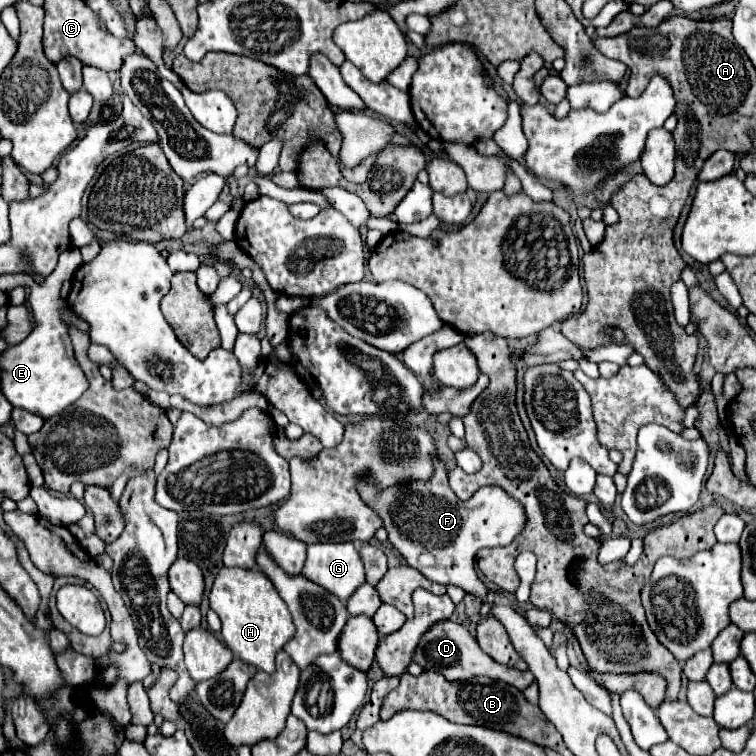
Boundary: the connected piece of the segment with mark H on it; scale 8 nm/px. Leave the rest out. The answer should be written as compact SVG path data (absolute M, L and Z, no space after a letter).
M224 566L214 580L210 608L222 620L222 638L226 646L246 664L272 674L276 652L282 650L282 646L294 636L296 628L292 624L286 602L280 598L268 576L252 568L244 570Z

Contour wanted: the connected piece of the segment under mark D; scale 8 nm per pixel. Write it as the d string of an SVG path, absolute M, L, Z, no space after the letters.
M450 620L434 624L422 636L422 640L418 644L418 650L414 654L414 662L418 662L424 670L440 672L448 680L468 680L472 676L484 676L484 678L492 678L492 680L504 680L506 684L516 686L518 690L524 690L534 680L530 670L522 672L522 670L514 670L514 668L508 668L508 666L502 666L502 664L494 662L486 652L482 652L476 638L464 626L454 624Z

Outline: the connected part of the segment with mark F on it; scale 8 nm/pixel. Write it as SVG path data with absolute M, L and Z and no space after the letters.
M436 460L436 474L430 482L410 482L378 490L372 478L358 484L360 496L380 512L388 540L404 556L404 560L438 584L460 586L464 592L486 602L486 586L474 572L476 550L488 544L510 544L522 530L526 518L522 506L512 500L502 488L484 486L474 498L462 502L448 486L448 474L442 460Z

